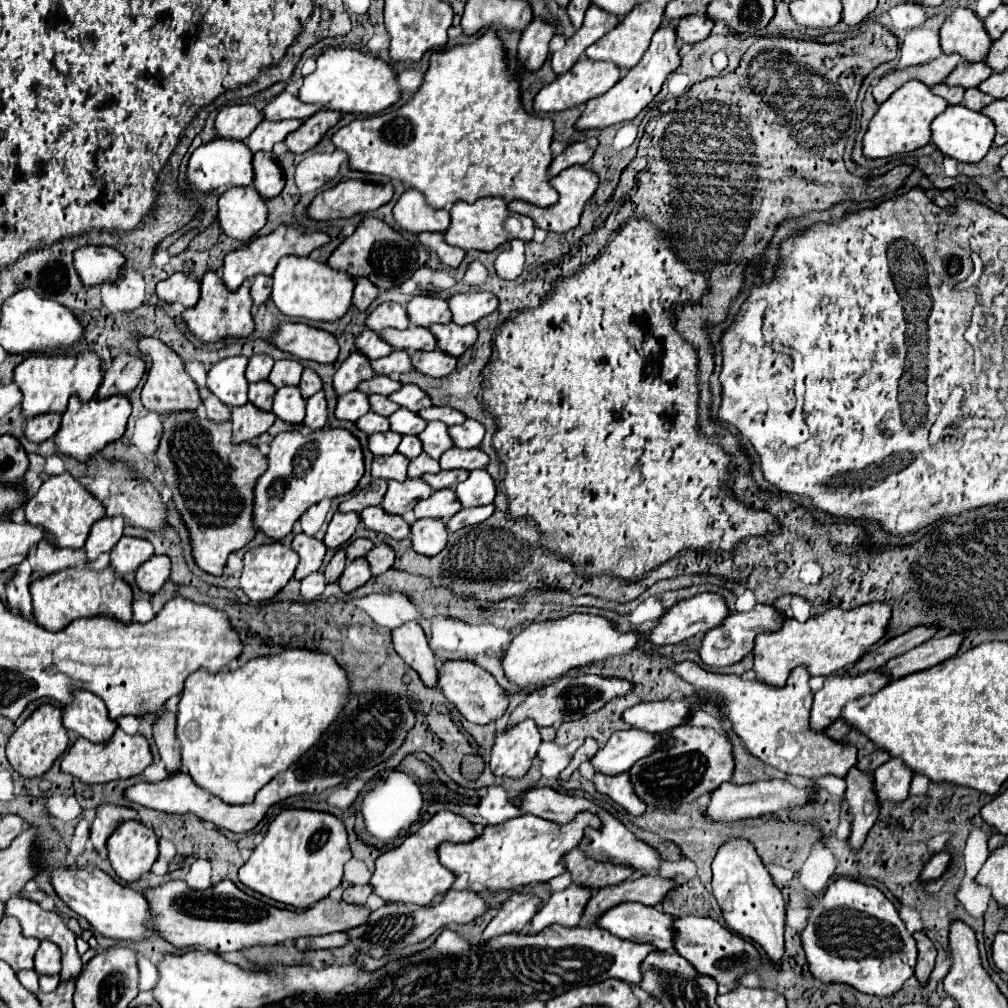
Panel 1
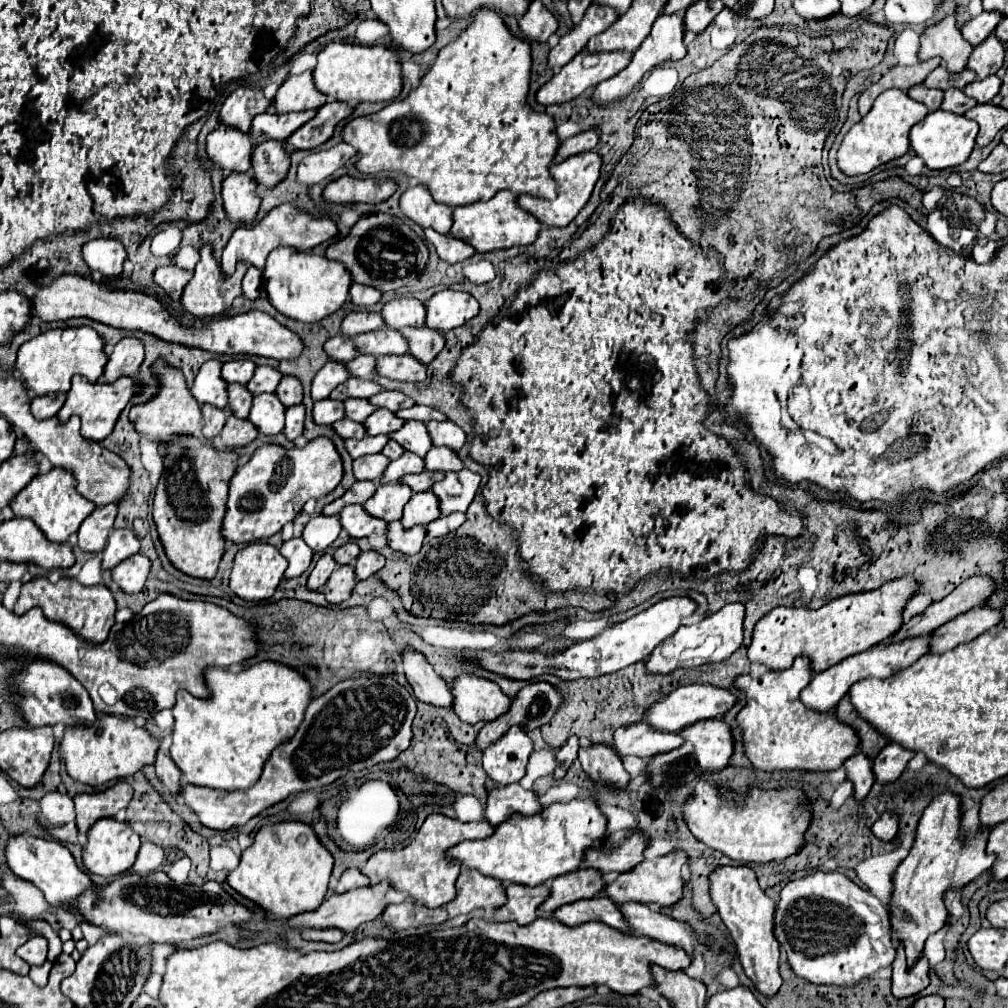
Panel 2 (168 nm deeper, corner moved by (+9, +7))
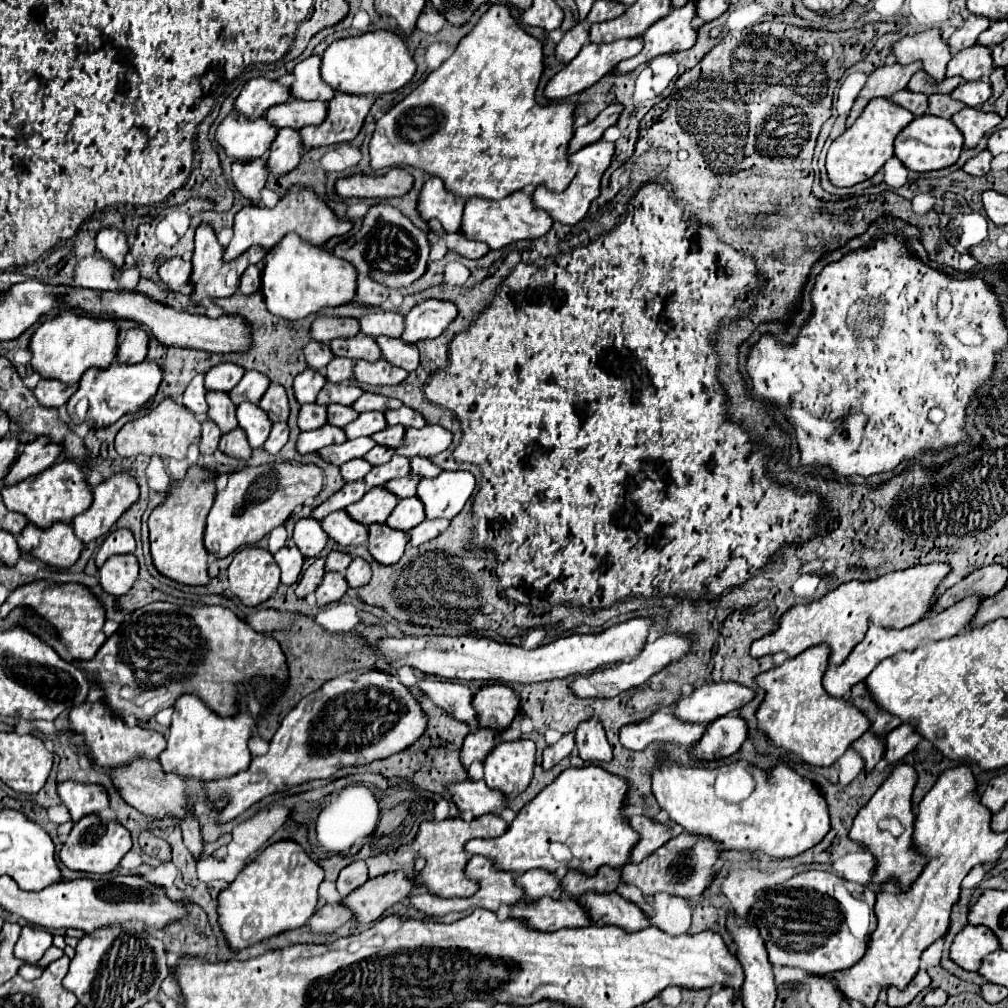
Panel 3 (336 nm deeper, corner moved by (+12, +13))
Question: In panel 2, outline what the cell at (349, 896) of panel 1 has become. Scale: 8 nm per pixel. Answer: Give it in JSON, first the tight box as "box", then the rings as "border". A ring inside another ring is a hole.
{"box":[335,869,369,893],"border":[[[347,869],[347,871],[341,875],[341,879],[339,879],[337,887],[335,887],[335,893],[345,893],[345,891],[349,891],[349,889],[367,887],[367,885],[369,885],[369,879],[367,879],[359,869]]]}

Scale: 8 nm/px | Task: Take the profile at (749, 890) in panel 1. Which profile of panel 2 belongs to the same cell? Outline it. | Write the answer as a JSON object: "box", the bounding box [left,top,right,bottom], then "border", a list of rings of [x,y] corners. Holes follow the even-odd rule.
{"box":[709,867,783,997],"border":[[[721,867],[711,873],[709,881],[711,899],[737,945],[739,961],[745,975],[753,981],[759,993],[773,997],[783,983],[779,975],[779,943],[775,943],[775,935],[771,931],[775,903],[763,893],[763,889],[759,889],[755,871],[749,867]]]}

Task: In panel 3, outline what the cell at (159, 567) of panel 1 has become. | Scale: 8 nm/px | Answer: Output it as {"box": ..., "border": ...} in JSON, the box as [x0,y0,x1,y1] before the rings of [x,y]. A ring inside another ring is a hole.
{"box":[100,555,138,595],"border":[[[134,555],[110,557],[100,569],[100,583],[106,593],[126,595],[138,579],[138,559]]]}

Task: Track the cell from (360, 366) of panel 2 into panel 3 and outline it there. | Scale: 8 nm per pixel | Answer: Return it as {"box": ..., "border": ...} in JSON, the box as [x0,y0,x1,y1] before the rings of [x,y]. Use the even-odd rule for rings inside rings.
{"box":[324,357,354,383],"border":[[[336,357],[326,365],[324,375],[332,383],[348,381],[348,379],[352,379],[352,365],[354,365],[354,361],[348,361],[348,357]]]}

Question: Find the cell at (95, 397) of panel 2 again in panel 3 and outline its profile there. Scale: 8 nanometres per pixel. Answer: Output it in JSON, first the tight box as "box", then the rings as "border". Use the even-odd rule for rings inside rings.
{"box":[68,361,162,429],"border":[[[142,361],[136,365],[120,365],[120,363],[112,363],[108,369],[88,369],[80,383],[76,393],[68,399],[68,415],[74,423],[82,423],[76,417],[76,403],[80,399],[88,399],[90,401],[90,409],[88,409],[88,417],[86,421],[94,421],[96,429],[108,427],[112,423],[116,423],[124,413],[132,413],[144,407],[150,407],[154,401],[154,395],[158,391],[158,385],[162,381],[162,369],[156,363],[150,361]]]}

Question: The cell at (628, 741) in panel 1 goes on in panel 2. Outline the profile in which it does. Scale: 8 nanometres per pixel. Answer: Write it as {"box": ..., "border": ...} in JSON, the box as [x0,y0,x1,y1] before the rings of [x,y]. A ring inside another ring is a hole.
{"box":[615,721,683,759],"border":[[[647,721],[619,727],[615,731],[615,751],[621,757],[637,755],[649,759],[659,753],[669,753],[683,745],[683,737],[679,733],[667,733],[653,729]]]}

